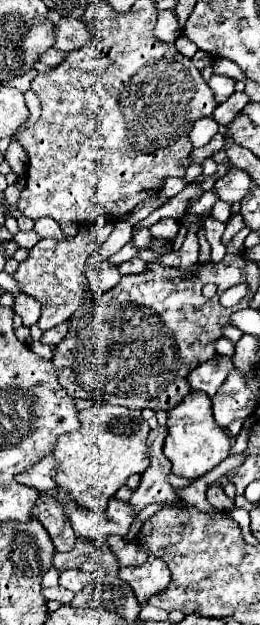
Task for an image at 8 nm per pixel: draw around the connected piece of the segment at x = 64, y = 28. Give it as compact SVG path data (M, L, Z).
M65 17L55 25L55 45L53 47L67 53L67 51L83 47L89 41L89 37L91 33L87 31L81 19Z

